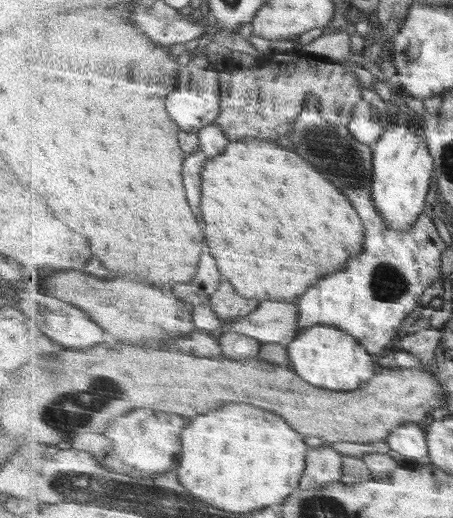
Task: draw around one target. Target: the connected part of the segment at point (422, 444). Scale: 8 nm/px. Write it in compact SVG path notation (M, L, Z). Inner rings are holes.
M405 423L388 438L388 443L400 456L411 458L411 462L422 456L430 456L427 429L420 423Z

